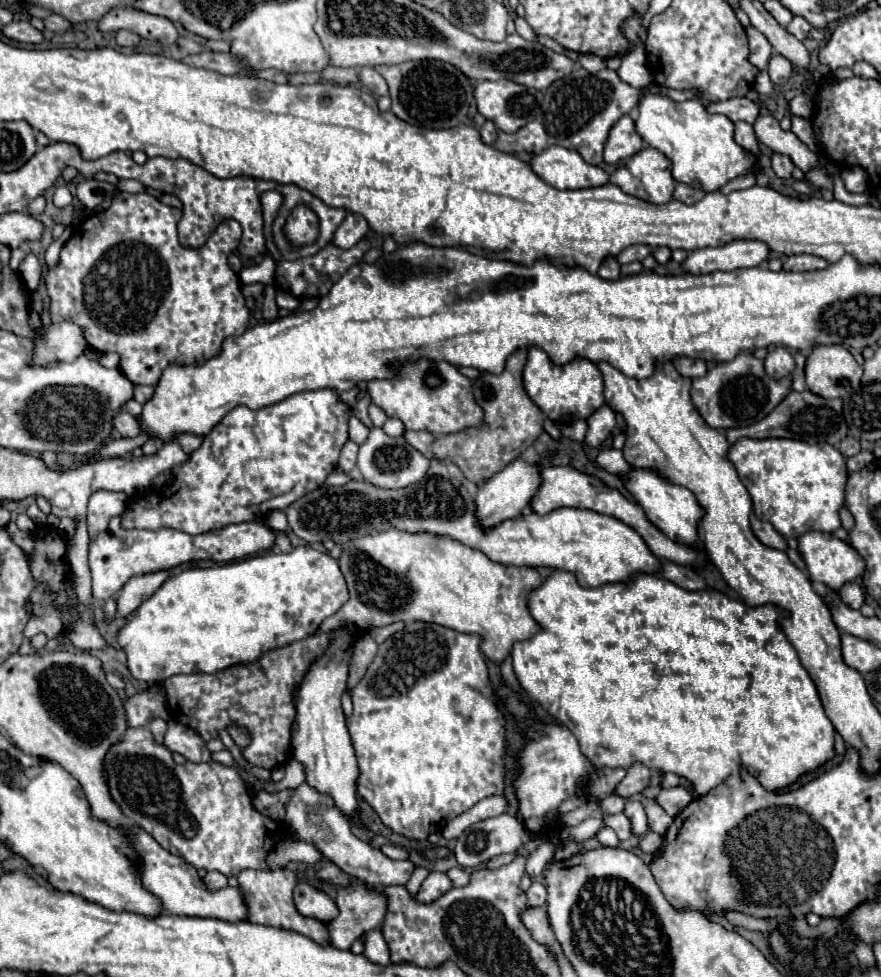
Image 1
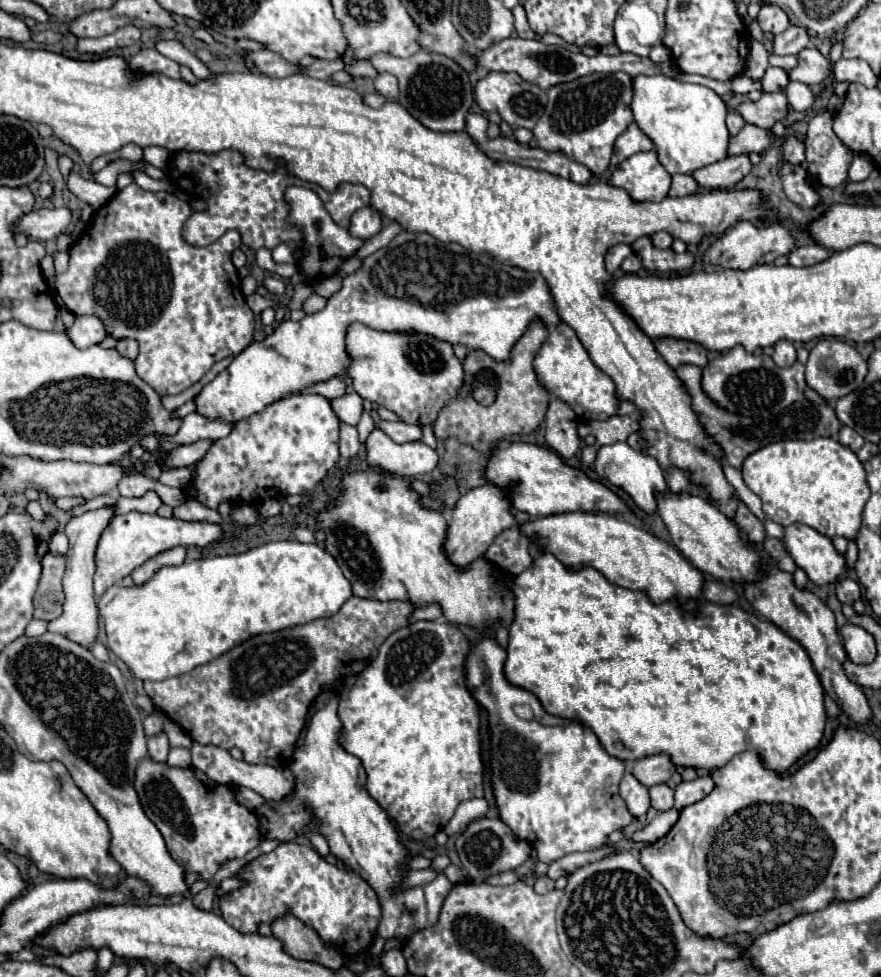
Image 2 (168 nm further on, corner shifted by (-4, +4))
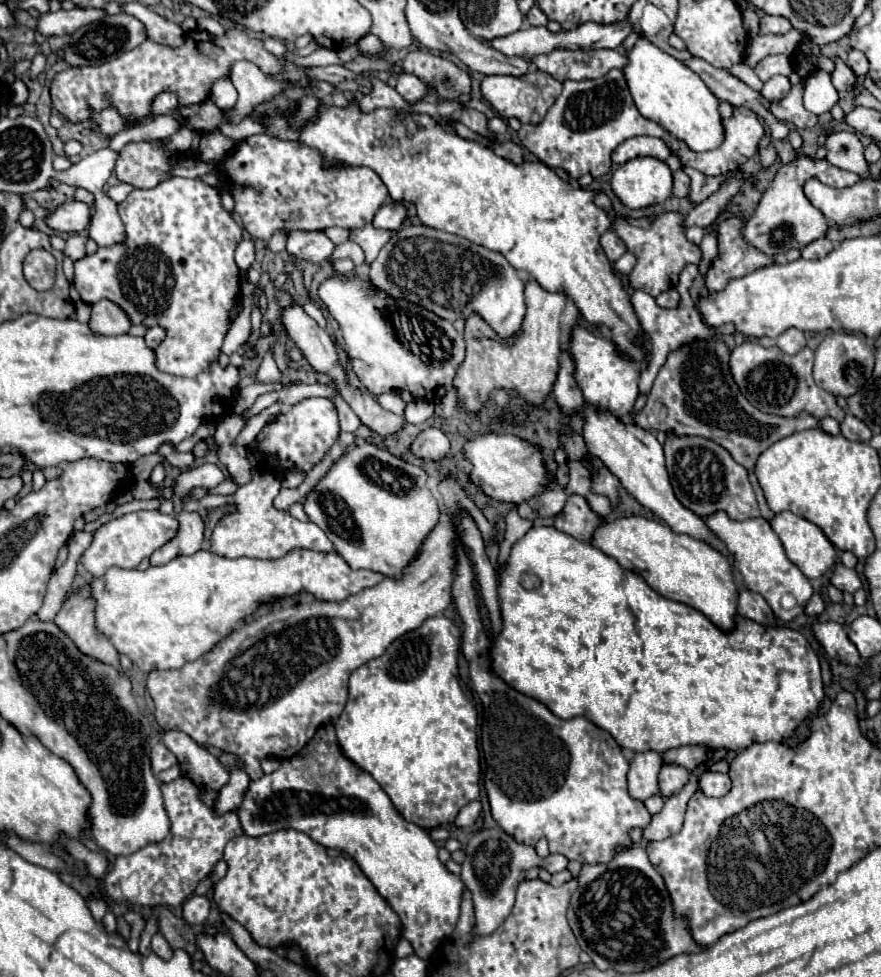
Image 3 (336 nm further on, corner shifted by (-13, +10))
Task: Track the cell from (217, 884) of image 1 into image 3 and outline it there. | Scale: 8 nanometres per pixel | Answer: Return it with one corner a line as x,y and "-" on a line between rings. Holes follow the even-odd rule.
191,895
185,903
183,903
183,919
191,925
191,927
201,927
207,921
211,909
211,899
205,895

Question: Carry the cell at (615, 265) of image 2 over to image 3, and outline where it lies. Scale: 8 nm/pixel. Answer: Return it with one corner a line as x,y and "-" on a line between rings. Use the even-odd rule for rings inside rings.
607,231
607,233
603,233
603,237
601,237
601,245
603,245
603,249
605,249
605,253
607,253
607,257
609,257
611,263
615,263
615,261
627,251
627,249
625,249
625,243
617,237
615,231

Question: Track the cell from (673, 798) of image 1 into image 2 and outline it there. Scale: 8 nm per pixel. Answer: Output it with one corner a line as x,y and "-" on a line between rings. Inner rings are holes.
710,775
698,777
694,781
682,781
676,787
676,805
674,807
678,811
682,811
686,805
692,805
692,803
704,799
712,789
714,789
714,781

